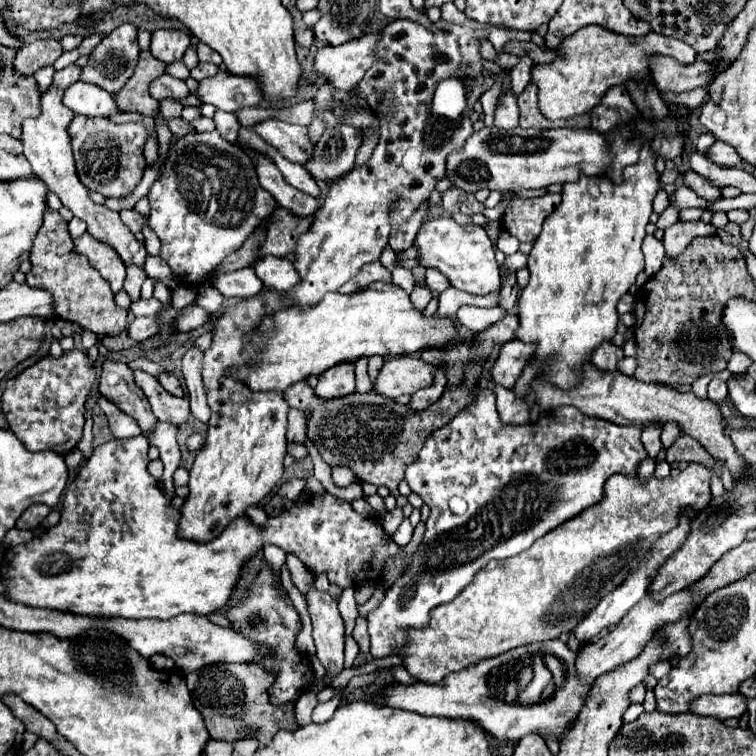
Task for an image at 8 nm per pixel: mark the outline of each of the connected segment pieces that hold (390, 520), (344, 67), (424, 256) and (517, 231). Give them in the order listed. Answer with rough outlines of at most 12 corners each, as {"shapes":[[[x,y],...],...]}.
{"shapes":[[[402,509],[384,515],[384,529],[392,535],[404,519]],[[380,31],[318,49],[316,75],[350,93],[368,71]],[[422,223],[414,245],[470,295],[500,289],[494,247],[478,225]],[[560,195],[514,199],[502,227],[518,241],[536,241]]]}

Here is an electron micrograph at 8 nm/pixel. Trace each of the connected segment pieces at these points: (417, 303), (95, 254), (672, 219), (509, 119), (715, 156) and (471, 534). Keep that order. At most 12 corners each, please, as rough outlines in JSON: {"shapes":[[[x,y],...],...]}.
{"shapes":[[[414,287],[410,299],[420,311],[424,309],[432,295],[426,287]],[[88,233],[76,239],[76,251],[110,283],[116,295],[126,279],[126,265],[112,247]],[[672,205],[660,215],[656,227],[668,229],[678,221],[680,209]],[[508,91],[496,107],[494,125],[512,131],[518,127],[516,97]],[[714,141],[706,157],[722,167],[738,167],[736,149]],[[492,389],[406,469],[430,507],[370,655],[646,459],[638,427]]]}

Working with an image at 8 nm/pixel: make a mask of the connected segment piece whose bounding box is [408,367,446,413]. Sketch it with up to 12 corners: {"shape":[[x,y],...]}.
{"shape":[[440,367],[436,383],[410,397],[410,411],[428,409],[444,393],[446,375]]}

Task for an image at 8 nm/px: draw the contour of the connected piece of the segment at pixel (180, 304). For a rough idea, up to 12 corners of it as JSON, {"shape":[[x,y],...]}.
{"shape":[[178,285],[172,295],[176,309],[192,305],[196,291],[188,285]]}

